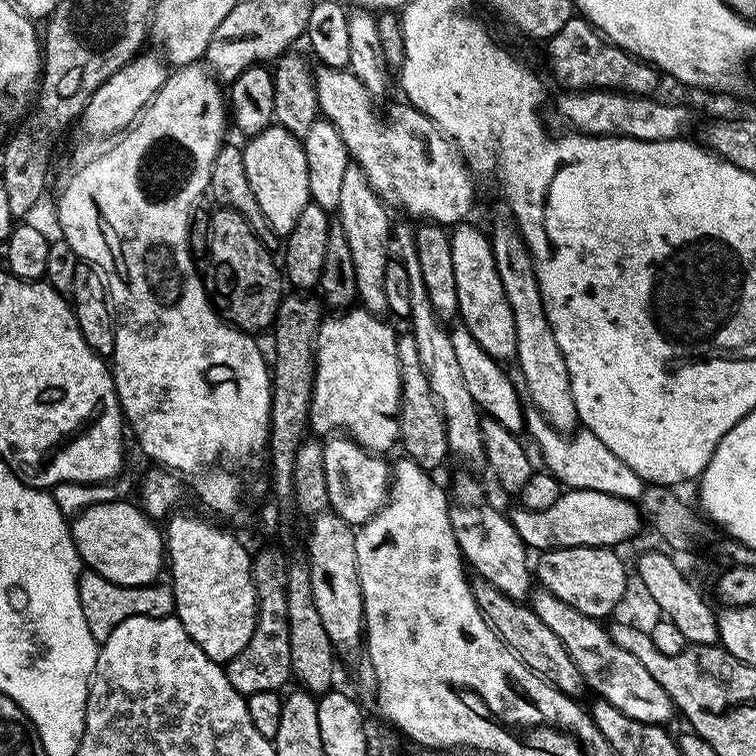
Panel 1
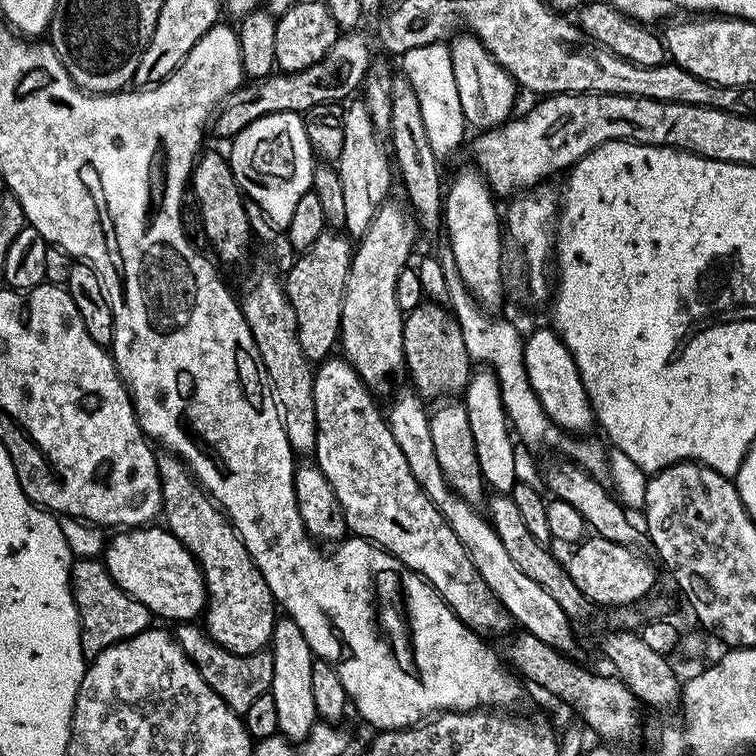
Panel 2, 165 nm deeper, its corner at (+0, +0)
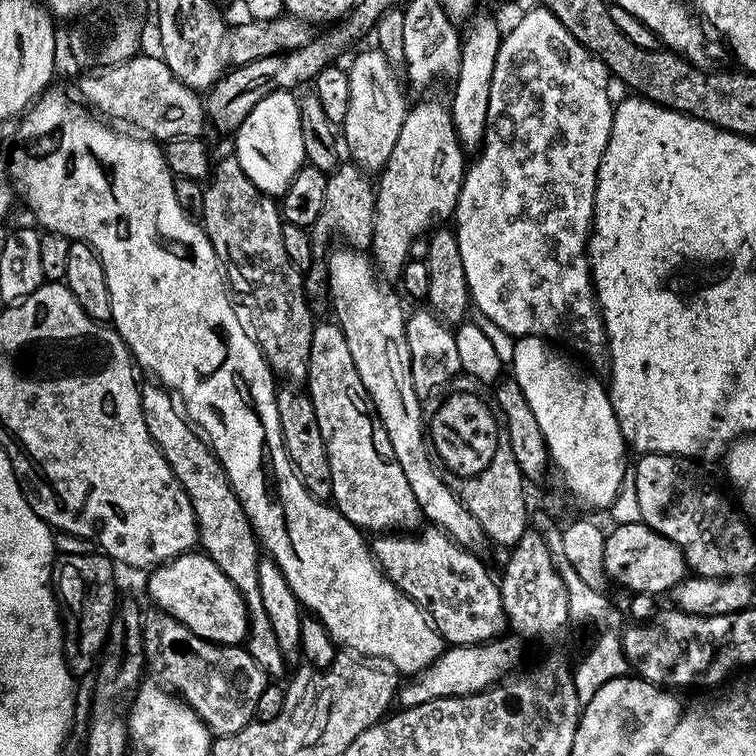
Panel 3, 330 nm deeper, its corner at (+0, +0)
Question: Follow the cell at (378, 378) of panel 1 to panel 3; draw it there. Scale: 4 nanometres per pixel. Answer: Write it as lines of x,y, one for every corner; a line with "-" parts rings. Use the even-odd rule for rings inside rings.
420,100
417,104
415,101
402,122
402,130
398,130
398,142
394,142
394,150
380,169
376,184
370,259
385,281
399,277
414,238
425,235
435,220
453,219
465,171
466,153
454,130
451,107
440,100

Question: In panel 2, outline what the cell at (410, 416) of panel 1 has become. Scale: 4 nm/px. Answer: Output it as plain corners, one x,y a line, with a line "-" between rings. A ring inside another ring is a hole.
425,300
407,313
403,322
403,356
410,372
413,389
421,399
430,400
446,394
459,395
467,388
472,361
466,350
460,326
452,312
436,301

